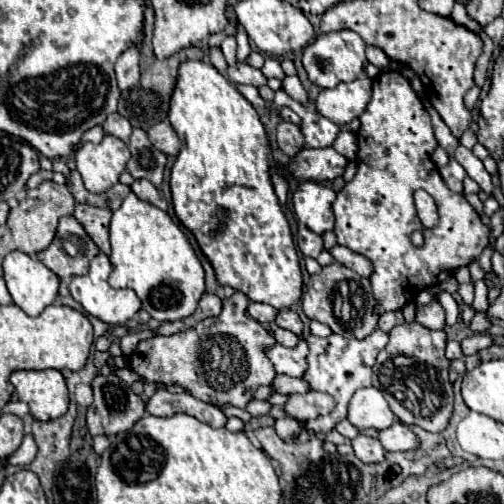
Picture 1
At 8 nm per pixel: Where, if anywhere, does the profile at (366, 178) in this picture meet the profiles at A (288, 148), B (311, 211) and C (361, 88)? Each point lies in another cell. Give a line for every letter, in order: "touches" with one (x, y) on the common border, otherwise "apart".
A: apart
B: touches (333, 212)
C: touches (369, 98)

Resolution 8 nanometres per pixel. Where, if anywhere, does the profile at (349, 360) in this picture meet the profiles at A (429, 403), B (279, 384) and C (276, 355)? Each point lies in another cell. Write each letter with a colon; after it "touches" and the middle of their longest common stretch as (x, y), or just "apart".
A: touches (376, 357)
B: touches (306, 382)
C: touches (306, 357)

